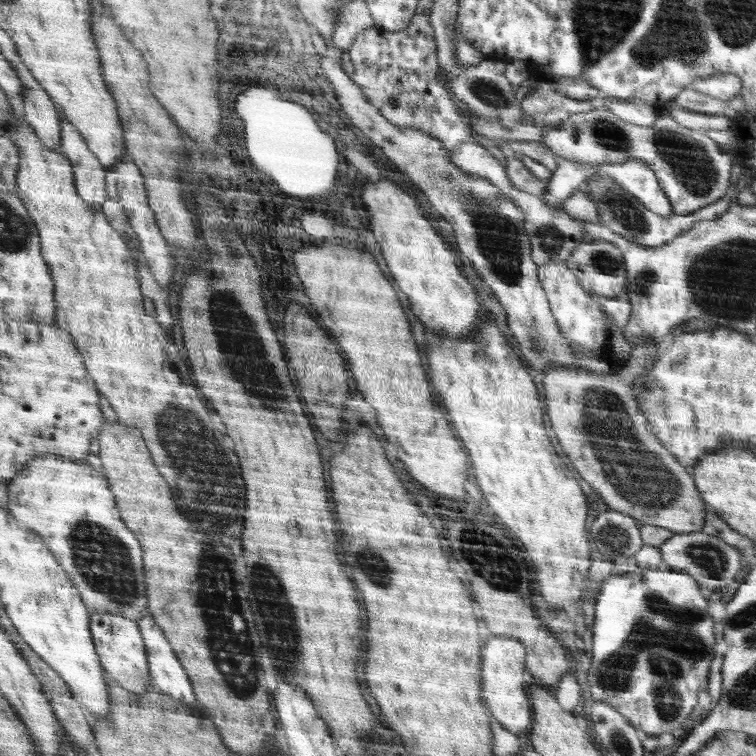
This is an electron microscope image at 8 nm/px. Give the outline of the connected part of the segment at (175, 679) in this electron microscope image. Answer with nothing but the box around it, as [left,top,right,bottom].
[138,609,196,704]

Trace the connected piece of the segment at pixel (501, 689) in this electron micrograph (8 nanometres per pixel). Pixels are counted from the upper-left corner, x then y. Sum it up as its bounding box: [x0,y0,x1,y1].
[484,636,534,734]

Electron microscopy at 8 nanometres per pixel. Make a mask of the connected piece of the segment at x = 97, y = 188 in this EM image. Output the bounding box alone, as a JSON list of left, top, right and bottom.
[62,115,111,210]

